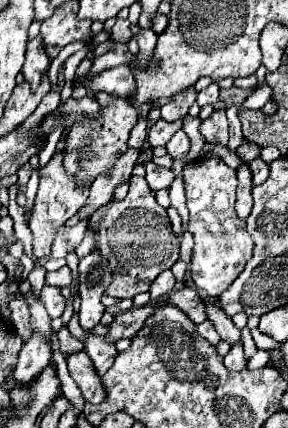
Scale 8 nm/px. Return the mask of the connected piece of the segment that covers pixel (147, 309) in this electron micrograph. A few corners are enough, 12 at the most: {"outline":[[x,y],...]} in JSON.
{"outline":[[164,303],[118,313],[110,341],[132,339],[146,319]]}

